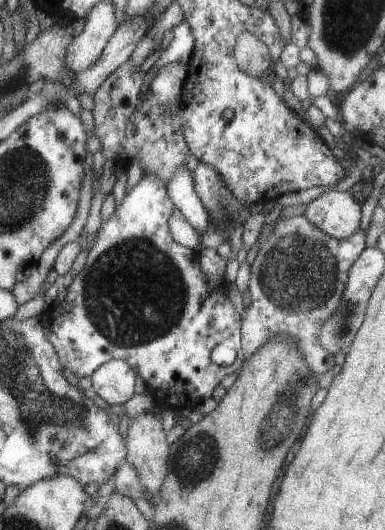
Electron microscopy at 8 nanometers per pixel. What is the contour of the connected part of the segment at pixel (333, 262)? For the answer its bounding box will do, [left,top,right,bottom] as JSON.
[240,215,366,376]

